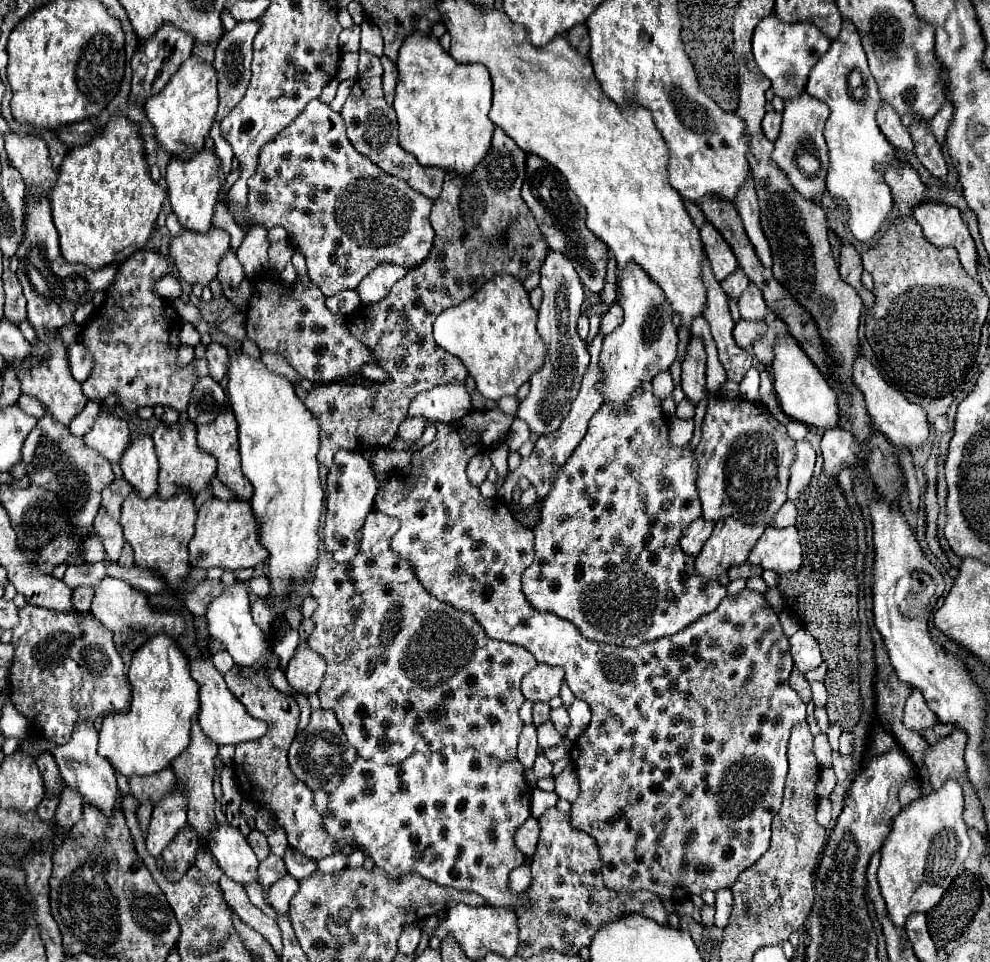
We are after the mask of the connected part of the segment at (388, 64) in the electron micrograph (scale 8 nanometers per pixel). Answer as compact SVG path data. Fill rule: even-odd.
M382 55L380 61L382 61L382 67L384 67L384 75L382 75L382 81L384 81L384 97L386 97L388 103L392 103L394 101L394 89L396 89L398 69L396 69L396 65L386 55Z

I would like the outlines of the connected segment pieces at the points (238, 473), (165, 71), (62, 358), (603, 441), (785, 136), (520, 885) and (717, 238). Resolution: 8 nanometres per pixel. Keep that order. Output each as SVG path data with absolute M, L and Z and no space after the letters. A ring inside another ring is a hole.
M222 411L212 423L198 427L198 447L218 461L218 479L242 501L252 497L252 483L240 469L238 425L234 413Z
M164 25L158 29L148 41L142 41L132 57L132 91L130 91L130 103L144 103L148 97L160 93L168 79L180 69L180 65L192 55L192 37L188 37L184 31L174 29L172 25Z
M48 333L44 339L38 339L36 345L32 345L32 357L34 355L42 355L44 361L30 369L30 371L20 371L20 391L24 395L36 397L48 411L48 415L54 417L54 421L62 423L62 425L70 425L70 421L82 413L84 405L88 403L88 397L84 397L82 393L82 385L78 381L72 379L72 373L68 369L68 351L62 345L58 333Z
M644 383L634 393L628 407L622 409L622 411L610 411L608 405L602 405L602 409L596 413L596 417L592 417L584 441L574 449L574 453L566 461L566 465L560 467L560 471L554 477L554 483L552 483L552 489L550 489L548 497L542 501L540 523L534 527L536 557L534 557L534 563L522 575L522 589L524 589L524 595L530 601L530 605L536 611L546 611L546 613L560 615L562 619L570 621L590 641L622 645L622 647L636 647L636 645L648 643L648 641L656 641L660 637L674 635L674 633L682 631L684 627L688 627L690 623L694 623L698 617L702 617L706 613L712 613L720 605L720 601L726 597L726 587L720 585L718 581L708 581L708 579L696 575L694 557L686 555L680 549L682 529L688 527L702 513L698 491L696 491L696 469L698 469L698 463L696 463L694 453L688 447L678 449L678 447L674 447L670 443L670 439L668 439L668 421L662 415L660 401L654 397L650 383Z
M802 93L798 99L790 99L786 101L786 109L784 109L784 119L782 119L782 131L780 137L774 143L774 153L772 159L776 161L776 165L786 173L786 177L792 181L794 189L808 199L814 199L818 195L822 195L826 191L826 169L828 169L828 147L824 141L824 123L828 119L828 105L824 105L822 101L810 97L808 93ZM802 155L814 155L820 161L820 169L816 175L806 175L806 171L798 165L798 161L802 159Z
M522 863L520 867L516 867L512 873L510 873L510 887L514 887L516 893L522 893L530 887L530 881L532 875L530 875L530 865Z
M706 223L702 229L700 229L700 237L702 237L702 243L704 243L704 251L706 251L706 257L712 265L712 271L716 275L718 281L726 279L730 273L736 271L738 267L738 261L730 249L730 245L724 241L724 237L714 229L712 223Z

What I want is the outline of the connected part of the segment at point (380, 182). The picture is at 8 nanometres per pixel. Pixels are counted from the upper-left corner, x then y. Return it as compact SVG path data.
M312 99L292 125L260 149L260 165L248 179L248 205L242 207L230 203L228 195L224 201L236 223L244 221L250 227L262 225L266 229L278 225L284 227L290 245L306 257L312 283L318 285L326 297L344 289L356 289L358 283L380 263L404 265L406 269L420 265L434 241L434 229L428 221L432 201L360 155L344 133L344 119L340 113L330 105L324 105L320 99Z

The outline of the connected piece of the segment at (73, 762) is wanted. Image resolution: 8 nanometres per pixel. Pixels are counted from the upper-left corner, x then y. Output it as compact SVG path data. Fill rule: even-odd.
M92 723L76 725L76 729L72 733L72 739L66 745L55 745L52 741L44 738L37 740L25 739L20 744L20 749L33 757L43 751L50 751L54 755L58 767L60 767L60 775L62 775L64 783L70 789L74 789L76 793L82 795L82 803L92 805L92 807L100 809L104 815L110 817L114 807L116 807L116 801L120 797L120 791L118 791L118 785L116 785L116 773L112 771L110 761L100 757L96 753L96 747L98 747L98 731L94 729Z

